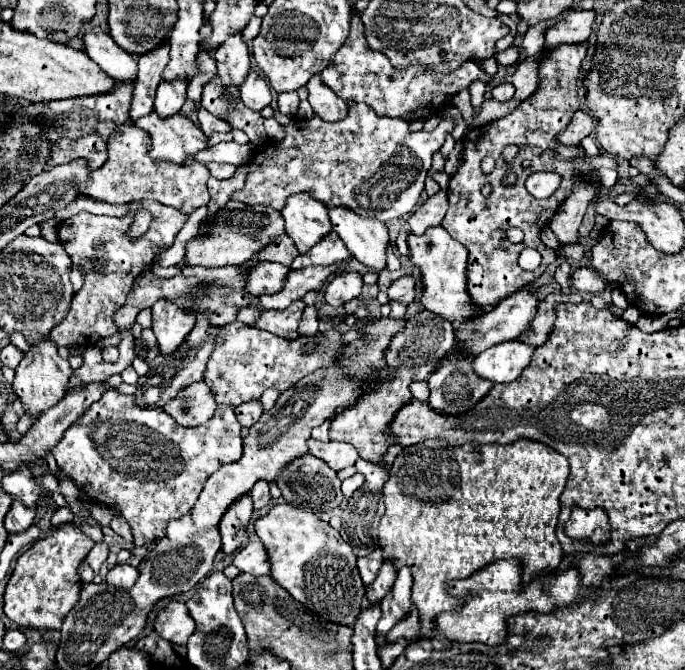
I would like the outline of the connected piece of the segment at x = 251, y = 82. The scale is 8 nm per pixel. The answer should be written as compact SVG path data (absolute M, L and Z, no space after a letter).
M249 72L247 80L239 88L239 92L241 92L243 104L247 104L247 108L251 108L253 112L261 112L273 100L267 82L257 72Z

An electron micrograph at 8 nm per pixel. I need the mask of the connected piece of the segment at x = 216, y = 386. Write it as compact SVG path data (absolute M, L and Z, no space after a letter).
M231 322L223 326L217 334L215 348L203 372L203 380L207 382L217 404L239 406L249 400L259 400L267 388L283 392L291 388L295 382L299 382L303 376L313 372L315 368L330 366L337 360L343 360L343 348L346 345L346 342L341 342L341 334L335 328L331 328L323 332L323 342L311 354L305 354L303 352L305 338L289 342L271 332Z

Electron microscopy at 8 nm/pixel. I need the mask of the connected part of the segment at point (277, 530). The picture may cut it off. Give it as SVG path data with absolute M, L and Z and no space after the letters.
M283 502L255 522L255 532L267 548L271 576L279 586L325 620L345 626L355 624L365 598L365 584L359 576L357 556L351 544L347 544L337 530L319 520L311 510Z

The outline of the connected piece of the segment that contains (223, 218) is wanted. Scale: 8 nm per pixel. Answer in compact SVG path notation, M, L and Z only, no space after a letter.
M229 200L219 212L213 216L205 218L199 224L199 234L191 238L185 246L185 258L183 266L205 266L205 268L215 268L215 266L227 266L227 264L243 264L255 252L263 250L275 236L285 234L285 224L283 216L275 212L273 208L267 206L245 206L243 202Z

